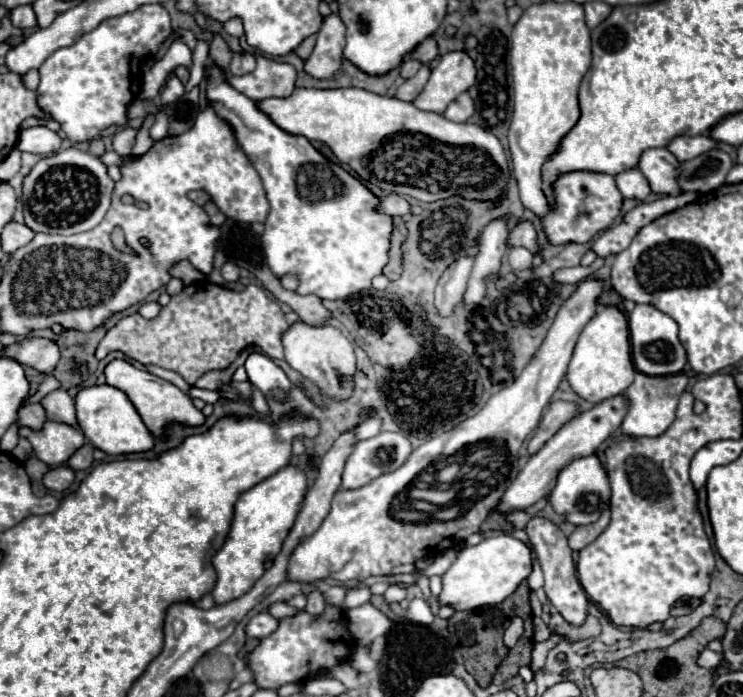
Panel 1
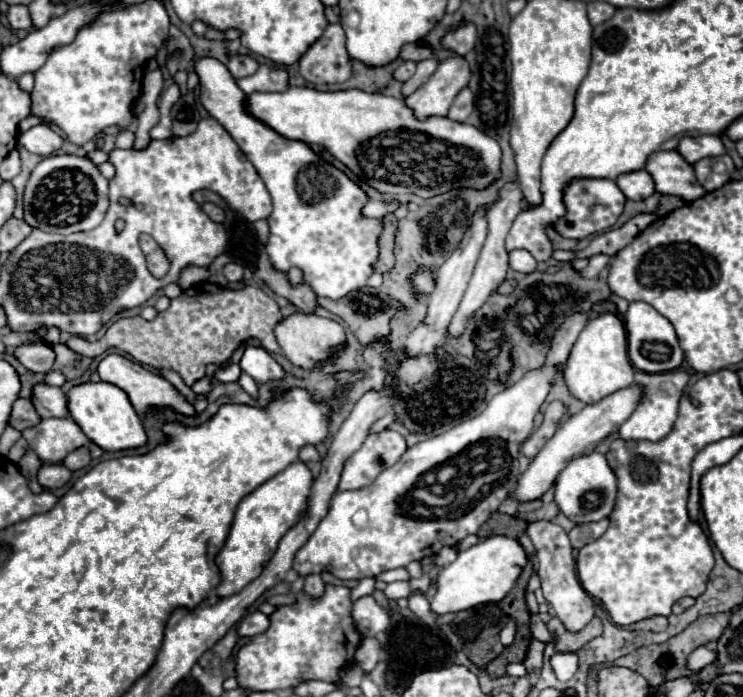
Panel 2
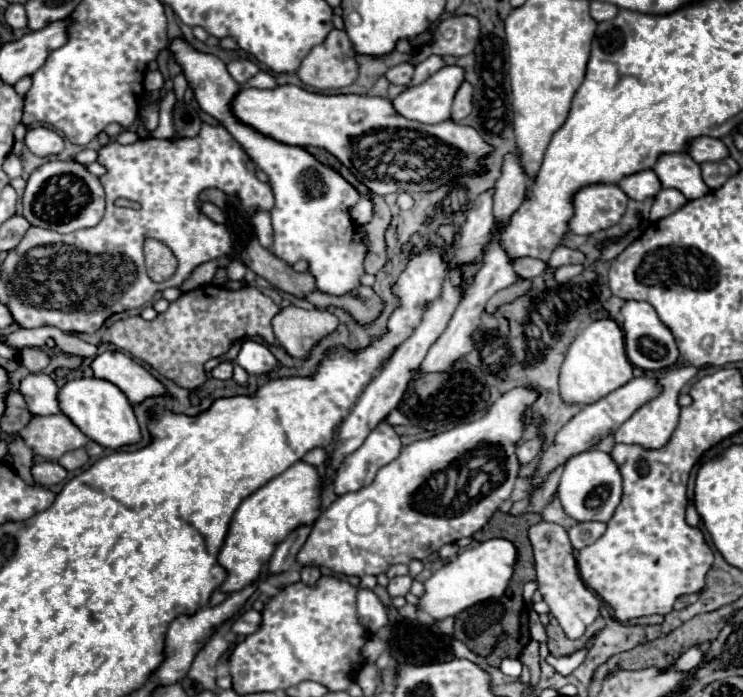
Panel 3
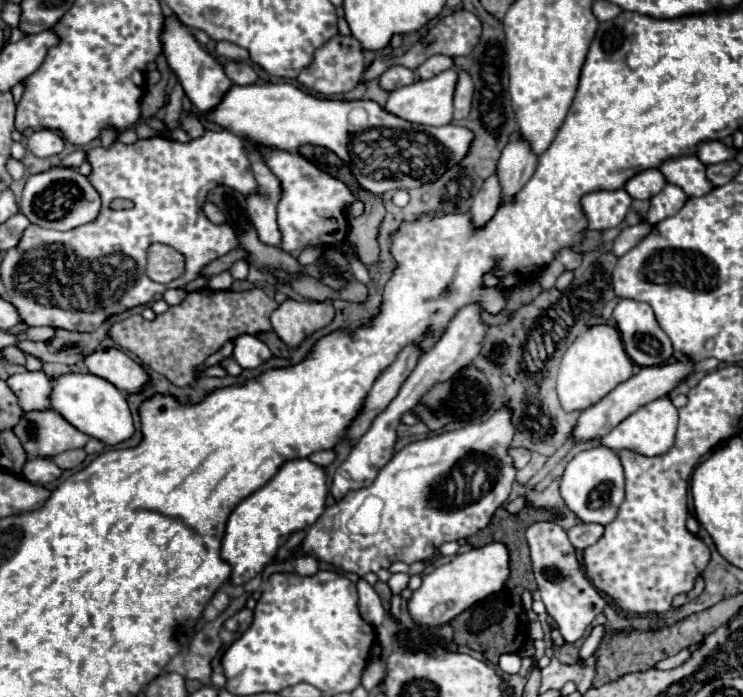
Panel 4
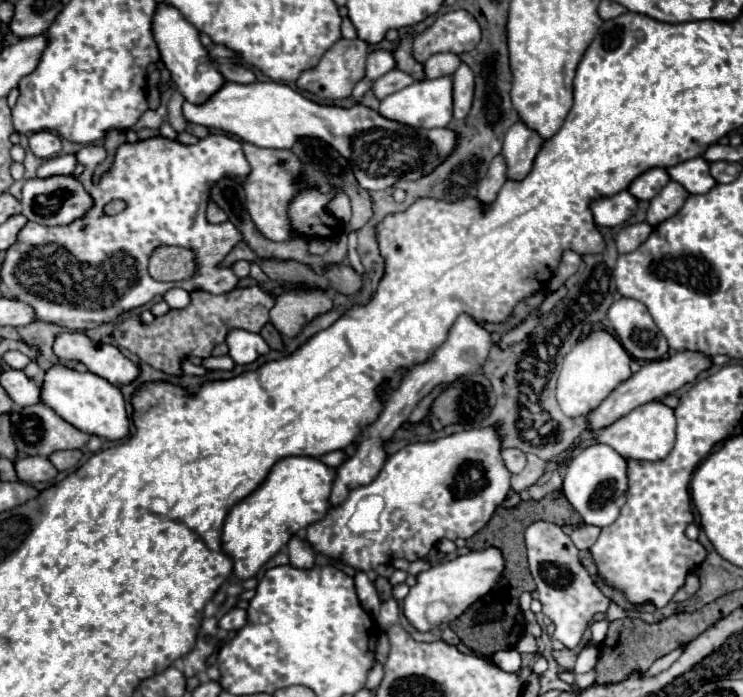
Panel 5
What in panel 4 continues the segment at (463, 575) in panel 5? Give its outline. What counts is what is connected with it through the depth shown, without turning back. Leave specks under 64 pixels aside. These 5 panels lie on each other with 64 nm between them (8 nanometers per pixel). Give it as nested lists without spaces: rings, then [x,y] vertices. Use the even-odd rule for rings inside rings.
[[[490,542],[482,548],[472,548],[452,558],[452,562],[436,568],[432,574],[422,576],[422,586],[408,600],[408,610],[420,626],[440,626],[456,618],[472,604],[496,594],[504,588],[510,576],[510,550],[502,542]],[[436,606],[444,606],[440,616],[434,614]]]

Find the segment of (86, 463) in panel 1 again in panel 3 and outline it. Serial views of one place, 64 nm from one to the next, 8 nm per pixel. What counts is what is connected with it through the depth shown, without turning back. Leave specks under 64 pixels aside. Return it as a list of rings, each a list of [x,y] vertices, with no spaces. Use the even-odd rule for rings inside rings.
[[[78,448],[78,450],[72,450],[72,452],[66,452],[66,456],[62,456],[62,460],[58,460],[66,470],[78,470],[82,468],[86,462],[88,462],[88,454],[84,448]]]

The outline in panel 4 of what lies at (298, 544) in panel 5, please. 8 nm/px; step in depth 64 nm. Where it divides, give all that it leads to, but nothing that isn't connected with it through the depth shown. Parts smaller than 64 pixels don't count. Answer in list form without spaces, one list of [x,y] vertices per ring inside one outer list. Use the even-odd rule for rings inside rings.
[[[296,554],[294,562],[296,562],[296,574],[300,576],[314,576],[318,572],[318,562],[312,556]]]

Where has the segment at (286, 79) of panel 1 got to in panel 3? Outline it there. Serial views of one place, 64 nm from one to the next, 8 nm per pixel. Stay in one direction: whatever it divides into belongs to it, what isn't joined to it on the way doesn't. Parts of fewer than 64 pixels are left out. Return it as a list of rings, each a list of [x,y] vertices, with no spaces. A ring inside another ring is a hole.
[[[260,70],[256,76],[252,76],[250,80],[246,80],[242,84],[242,88],[252,88],[252,86],[256,86],[256,88],[276,88],[278,82],[276,82],[276,76],[272,72]]]

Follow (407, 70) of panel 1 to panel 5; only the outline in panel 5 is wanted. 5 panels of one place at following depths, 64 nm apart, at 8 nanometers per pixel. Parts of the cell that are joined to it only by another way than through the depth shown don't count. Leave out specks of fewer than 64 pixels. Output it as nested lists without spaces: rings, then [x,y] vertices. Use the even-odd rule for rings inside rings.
[[[394,68],[390,72],[386,72],[384,76],[380,76],[376,82],[374,82],[374,94],[382,100],[386,98],[388,94],[394,94],[396,90],[402,90],[406,86],[410,86],[414,82],[414,78],[406,72],[402,72],[400,68]]]

